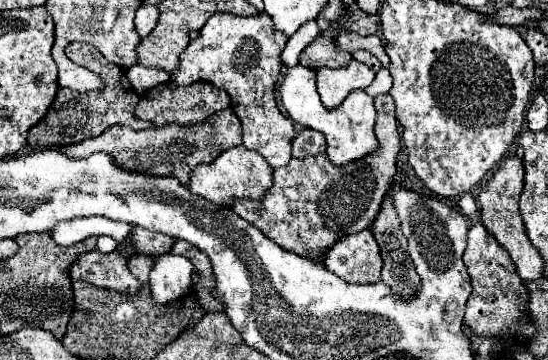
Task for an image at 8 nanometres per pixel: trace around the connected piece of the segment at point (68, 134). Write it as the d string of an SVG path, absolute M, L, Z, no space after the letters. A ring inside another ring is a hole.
M70 43L66 47L66 55L74 63L78 63L78 65L90 69L92 73L96 73L102 79L104 89L102 91L92 91L92 93L76 93L76 91L70 91L70 89L60 89L56 93L54 103L48 107L48 113L34 127L30 127L28 147L46 149L46 147L54 147L54 145L80 143L84 139L98 137L102 131L106 131L112 125L124 125L124 127L130 127L130 129L136 129L136 131L152 127L150 121L144 121L144 119L136 117L134 109L138 105L138 95L136 95L136 91L132 89L130 81L124 77L124 71L118 65L104 59L88 43Z

